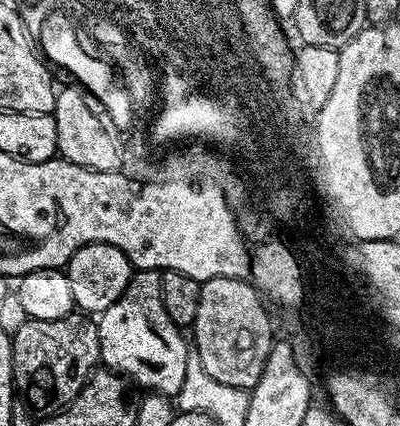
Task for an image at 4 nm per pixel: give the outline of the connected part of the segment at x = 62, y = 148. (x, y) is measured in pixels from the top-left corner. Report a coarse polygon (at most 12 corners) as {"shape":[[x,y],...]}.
{"shape":[[70,83],[52,114],[57,151],[95,171],[120,170],[122,146]]}

